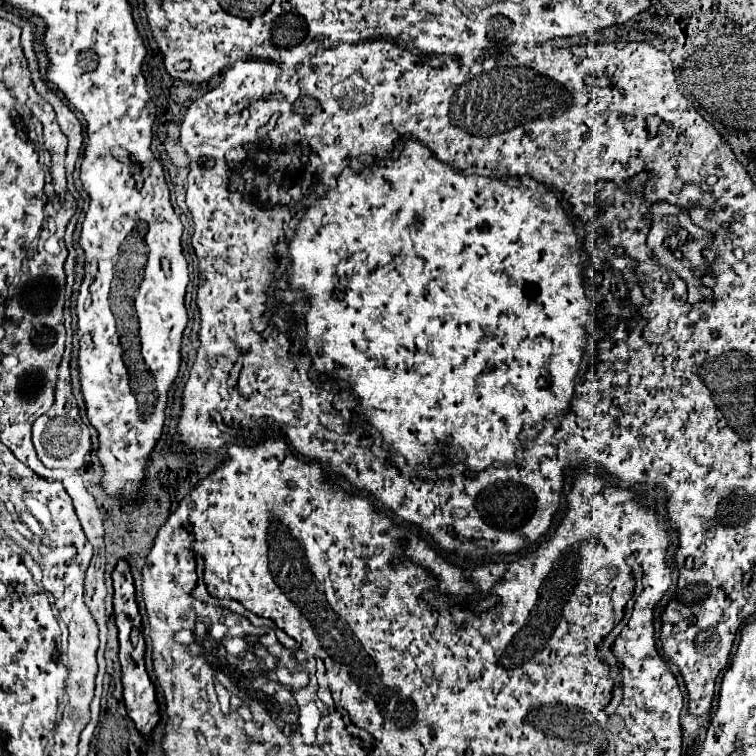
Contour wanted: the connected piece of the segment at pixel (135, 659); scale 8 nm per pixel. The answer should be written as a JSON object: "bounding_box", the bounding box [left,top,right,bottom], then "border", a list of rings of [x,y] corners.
{"bounding_box":[113,559,159,737],"border":[[[119,559],[115,571],[113,571],[113,587],[115,587],[115,597],[113,597],[113,611],[115,611],[115,623],[119,629],[119,661],[123,669],[123,697],[127,705],[129,717],[135,721],[137,731],[143,737],[149,737],[151,729],[159,721],[159,705],[155,699],[155,687],[153,681],[149,679],[149,673],[145,669],[145,639],[143,639],[143,623],[141,623],[141,613],[139,605],[135,599],[135,585],[131,577],[131,567],[125,559]]]}

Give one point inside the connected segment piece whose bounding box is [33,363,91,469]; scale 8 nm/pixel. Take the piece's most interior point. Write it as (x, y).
(61, 438)

